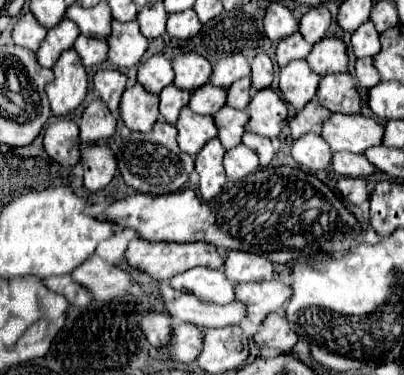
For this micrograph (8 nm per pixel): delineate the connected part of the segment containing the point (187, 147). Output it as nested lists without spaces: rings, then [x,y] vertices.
[[[184,107],[180,111],[180,117],[176,121],[178,129],[178,145],[184,153],[196,157],[198,151],[204,147],[208,139],[214,139],[218,135],[214,121],[210,115],[198,115],[190,107]]]

